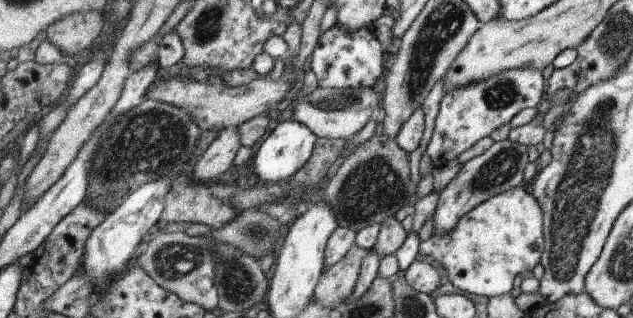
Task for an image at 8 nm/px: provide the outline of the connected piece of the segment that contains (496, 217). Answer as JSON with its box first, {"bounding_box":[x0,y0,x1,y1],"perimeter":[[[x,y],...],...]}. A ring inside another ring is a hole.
{"bounding_box":[420,183,543,297],"perimeter":[[[524,183],[482,202],[461,217],[448,233],[435,234],[434,232],[427,240],[420,242],[420,253],[438,260],[445,269],[446,280],[455,287],[457,286],[463,292],[490,297],[509,292],[517,276],[527,276],[527,272],[531,272],[531,268],[537,264],[543,245],[542,212]]]}

